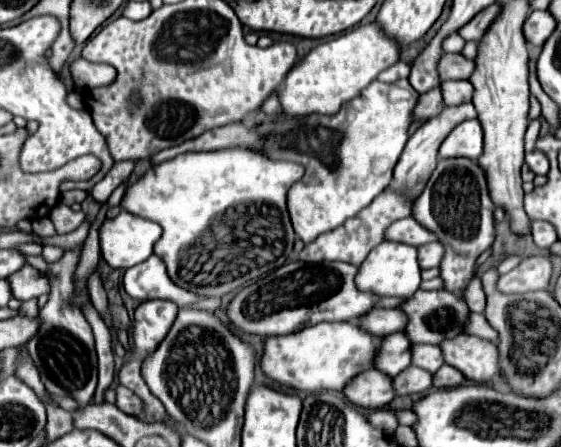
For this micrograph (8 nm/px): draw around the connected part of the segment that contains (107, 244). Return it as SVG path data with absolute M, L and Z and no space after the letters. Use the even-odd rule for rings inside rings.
M122 210L100 228L100 250L112 268L130 268L152 256L162 228L142 216Z

